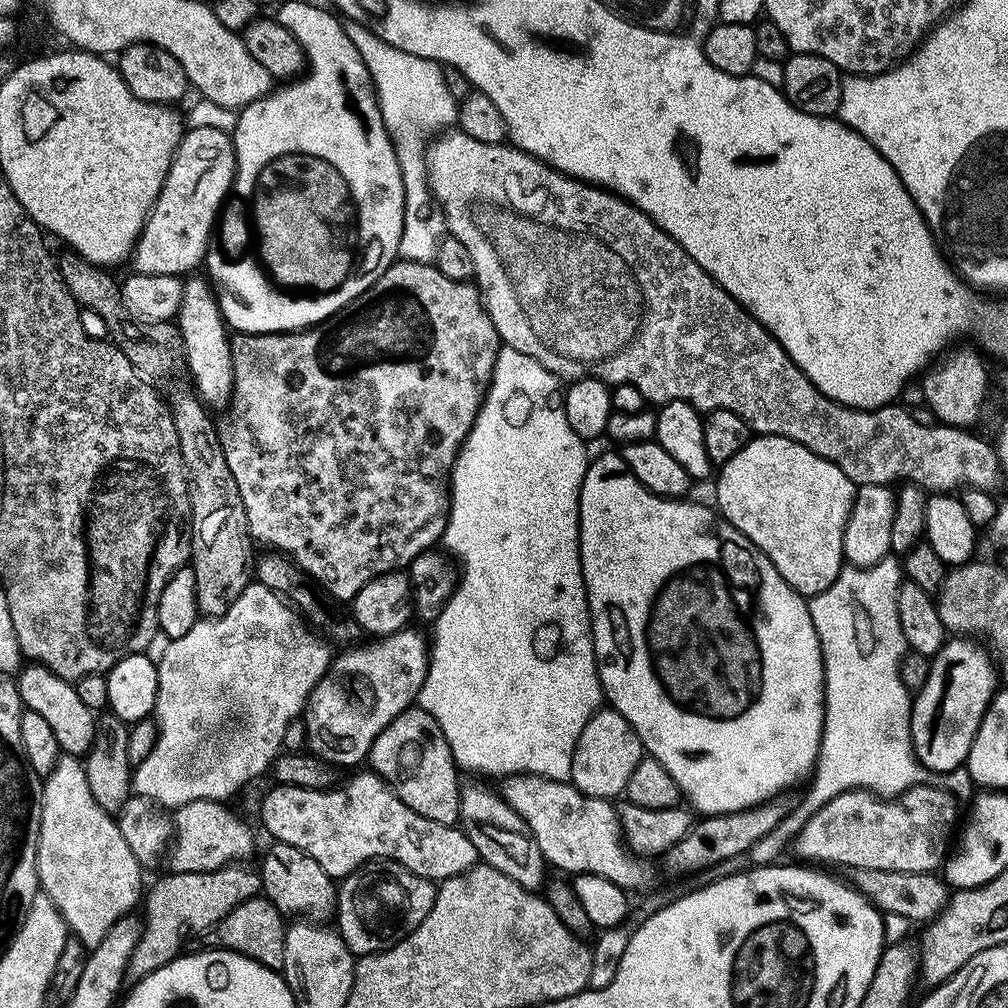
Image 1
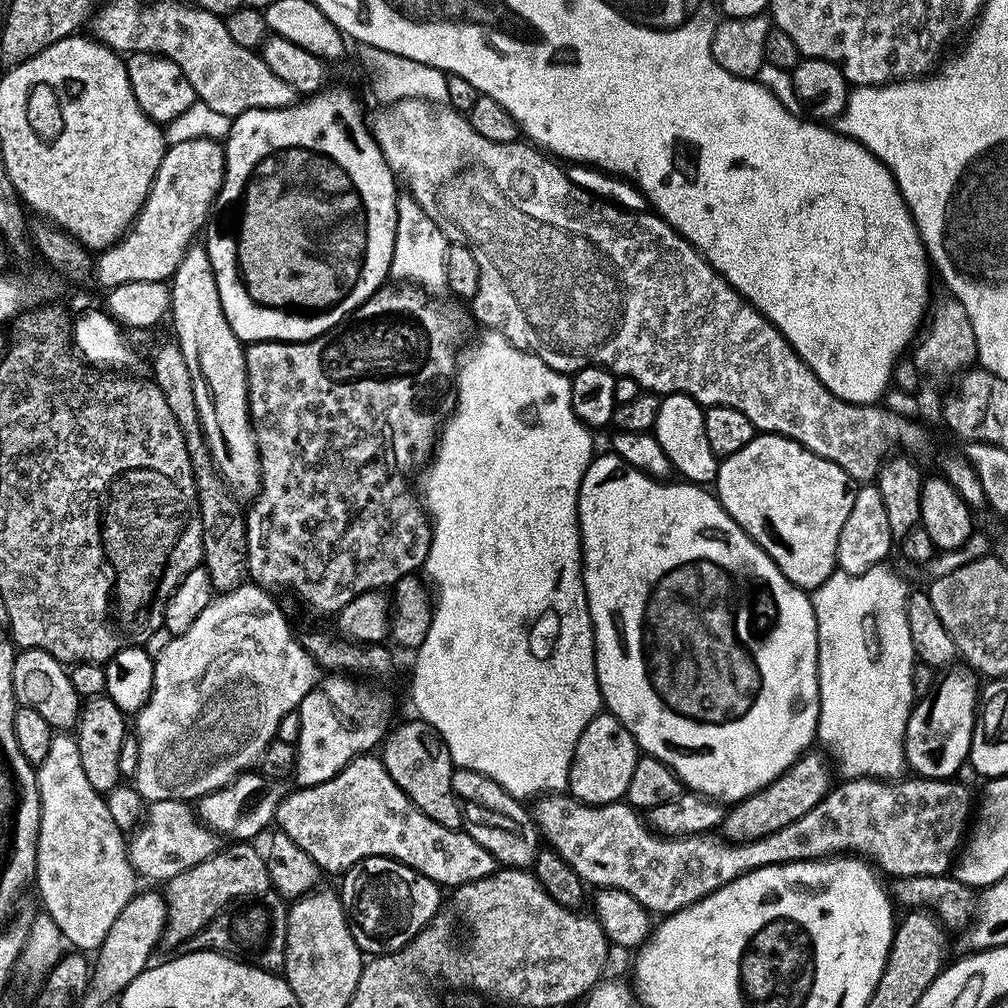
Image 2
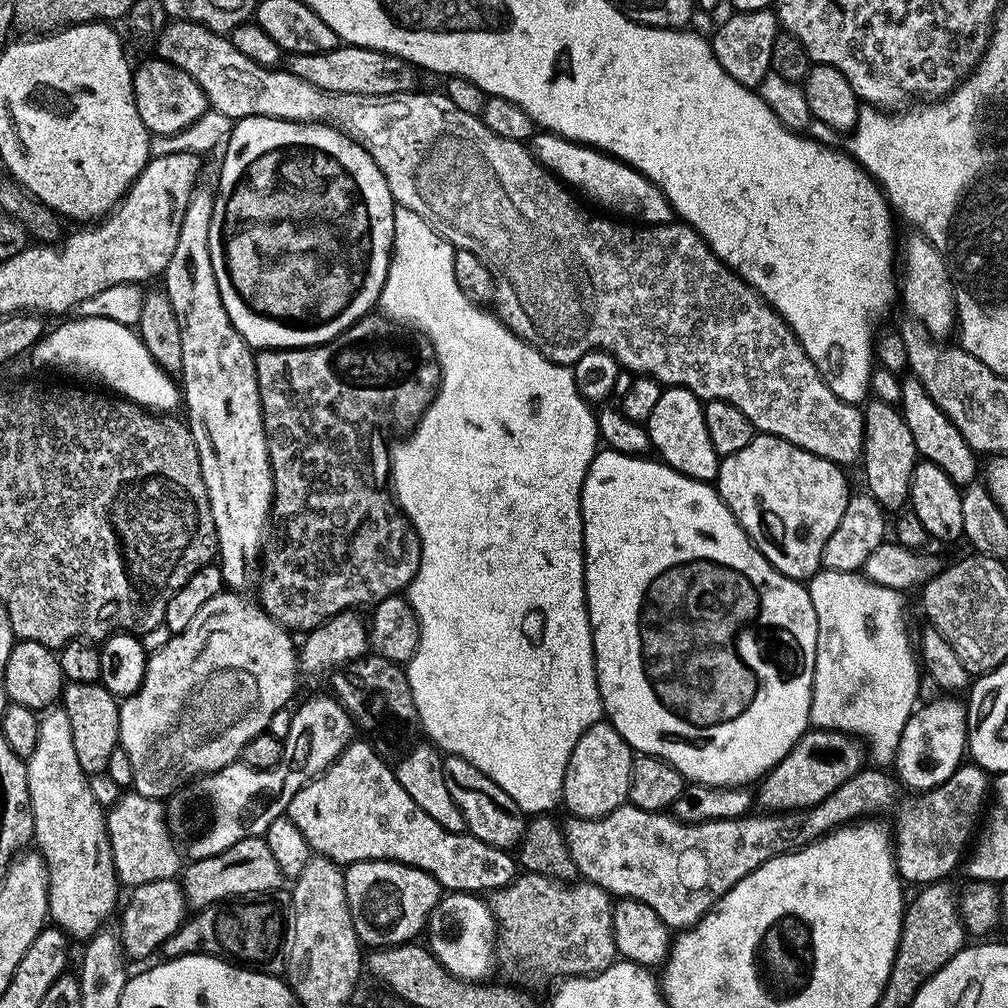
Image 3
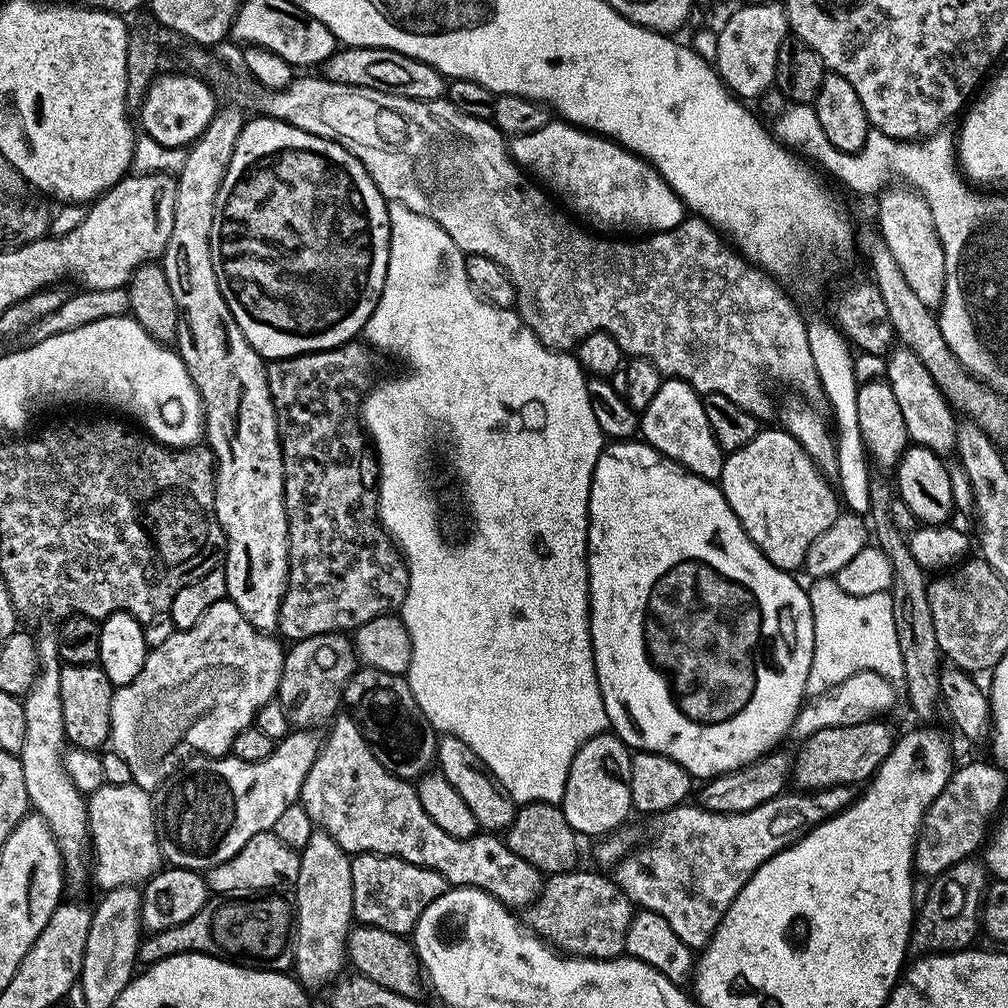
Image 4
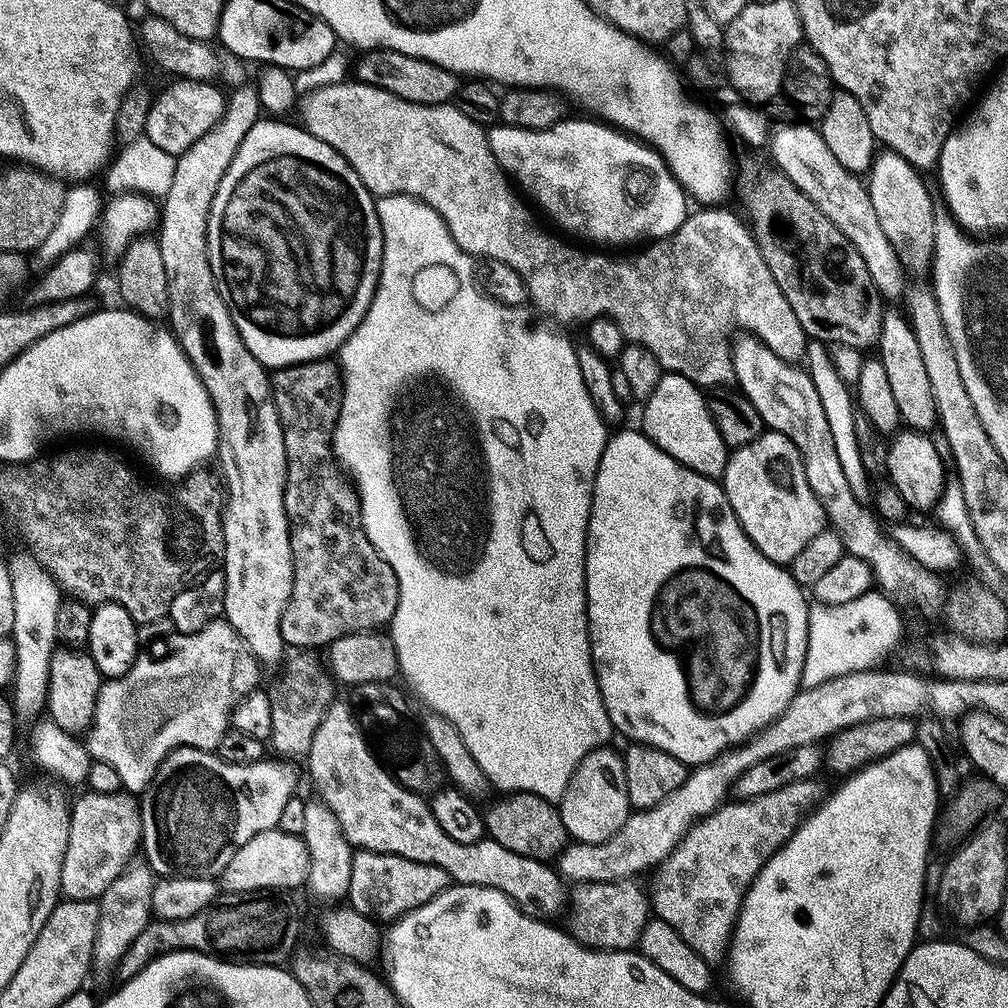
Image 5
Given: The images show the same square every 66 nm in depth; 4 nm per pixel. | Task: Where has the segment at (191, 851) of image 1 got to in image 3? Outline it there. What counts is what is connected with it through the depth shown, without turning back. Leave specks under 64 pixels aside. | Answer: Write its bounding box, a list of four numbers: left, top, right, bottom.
[106,790,182,886]

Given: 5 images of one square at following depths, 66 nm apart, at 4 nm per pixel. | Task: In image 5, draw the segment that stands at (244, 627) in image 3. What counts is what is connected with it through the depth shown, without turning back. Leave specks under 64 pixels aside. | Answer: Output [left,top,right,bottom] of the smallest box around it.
[86,618,262,794]

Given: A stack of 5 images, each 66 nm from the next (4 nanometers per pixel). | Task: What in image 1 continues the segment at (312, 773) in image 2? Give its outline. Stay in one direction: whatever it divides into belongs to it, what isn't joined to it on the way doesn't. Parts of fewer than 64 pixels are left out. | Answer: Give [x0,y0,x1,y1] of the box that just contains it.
[302,626,430,766]

